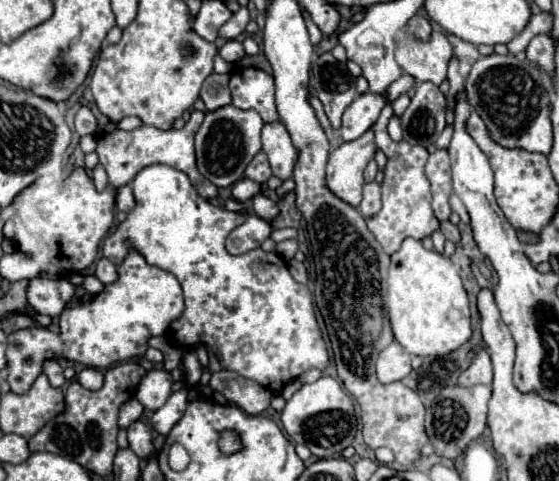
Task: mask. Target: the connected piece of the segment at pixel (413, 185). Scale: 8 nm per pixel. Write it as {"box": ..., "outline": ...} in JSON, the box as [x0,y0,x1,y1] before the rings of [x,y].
{"box":[368,103,440,255],"outline":[[[388,103],[378,121],[374,123],[374,133],[376,133],[376,143],[378,147],[386,153],[388,157],[388,165],[384,169],[384,183],[382,183],[382,209],[378,215],[368,217],[368,229],[374,233],[374,237],[378,239],[378,243],[384,247],[384,251],[388,255],[392,255],[394,251],[398,251],[398,247],[402,245],[402,241],[406,237],[414,237],[414,239],[422,239],[432,235],[432,231],[438,229],[440,221],[434,217],[432,207],[430,207],[430,183],[424,175],[424,165],[428,159],[428,151],[424,147],[414,147],[406,141],[392,141],[386,125],[392,117],[392,105]]]}

